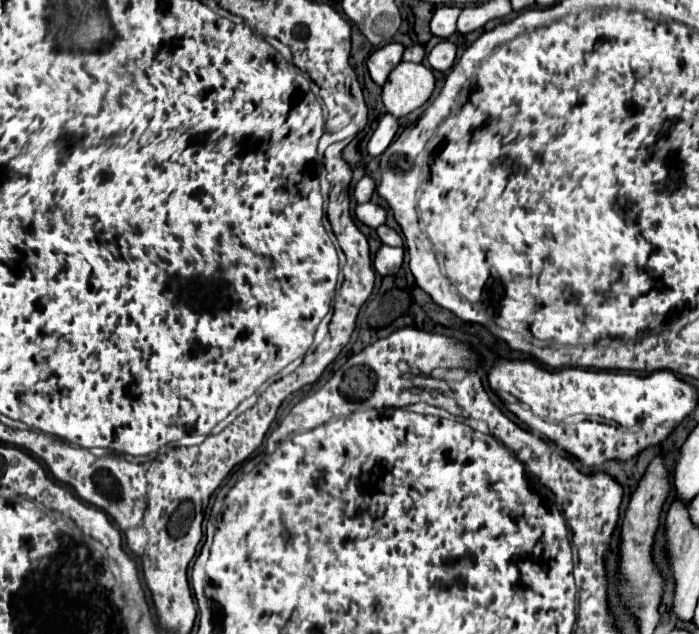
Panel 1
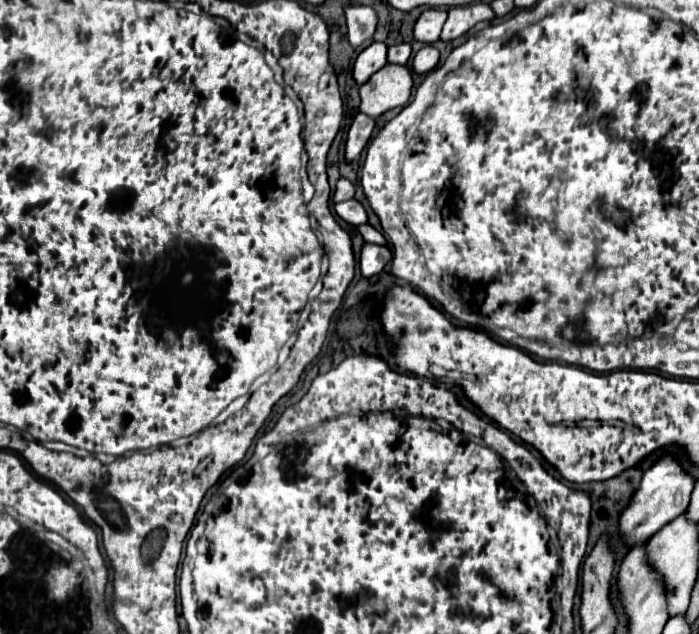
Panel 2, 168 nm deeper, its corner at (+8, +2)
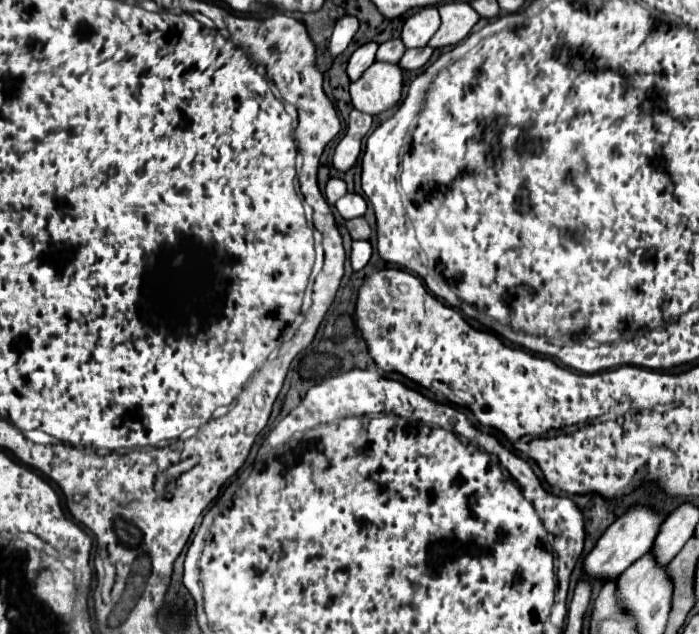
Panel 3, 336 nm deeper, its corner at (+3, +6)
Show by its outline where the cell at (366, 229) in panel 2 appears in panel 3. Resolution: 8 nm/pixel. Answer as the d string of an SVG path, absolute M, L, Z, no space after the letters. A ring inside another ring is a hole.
M353 218L353 220L347 220L347 230L351 232L351 238L353 240L369 240L371 238L371 226L365 218Z

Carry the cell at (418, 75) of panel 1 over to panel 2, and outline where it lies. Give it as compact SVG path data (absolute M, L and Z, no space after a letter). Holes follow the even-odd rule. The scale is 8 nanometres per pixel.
M386 64L360 86L360 112L378 118L386 110L404 106L412 94L412 72L408 66Z

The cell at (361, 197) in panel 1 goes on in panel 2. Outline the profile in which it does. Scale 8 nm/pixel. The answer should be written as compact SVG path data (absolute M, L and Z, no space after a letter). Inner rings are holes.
M346 178L338 180L336 192L334 192L334 202L342 202L342 200L350 200L354 196L354 184Z

